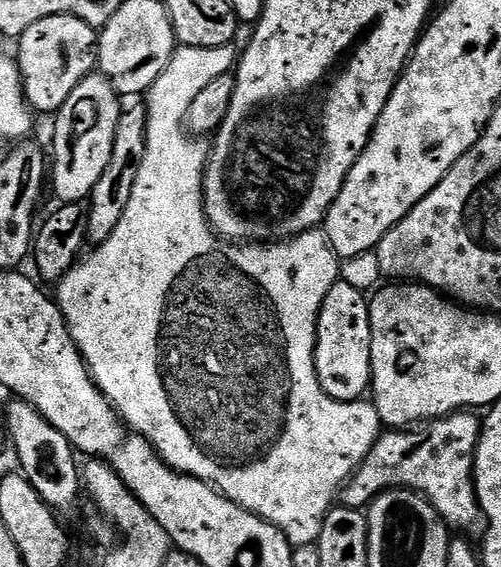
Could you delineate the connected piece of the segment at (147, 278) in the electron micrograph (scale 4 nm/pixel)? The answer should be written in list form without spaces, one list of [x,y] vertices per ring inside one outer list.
[[[234,44],[216,49],[202,49],[188,45],[176,48],[171,61],[161,71],[161,75],[151,84],[145,94],[147,106],[147,142],[145,143],[145,159],[141,159],[141,167],[137,171],[137,183],[133,183],[133,195],[129,199],[129,207],[125,207],[125,215],[121,215],[121,223],[117,223],[117,231],[105,239],[105,243],[92,248],[91,254],[70,269],[57,285],[59,297],[57,304],[63,313],[65,323],[69,327],[69,335],[79,348],[83,362],[91,372],[95,386],[102,391],[107,400],[115,406],[124,425],[132,434],[144,437],[159,452],[159,458],[170,469],[177,473],[187,473],[199,481],[214,485],[224,497],[233,503],[245,507],[250,513],[256,513],[261,519],[273,523],[287,536],[292,545],[314,545],[321,535],[323,520],[336,504],[344,485],[351,479],[351,474],[363,464],[369,451],[381,436],[379,413],[370,400],[338,401],[333,399],[321,387],[315,370],[315,328],[321,311],[321,303],[325,303],[325,295],[334,287],[341,277],[341,259],[332,251],[327,241],[327,234],[322,228],[310,229],[287,241],[274,243],[232,243],[219,236],[207,222],[203,210],[203,167],[207,164],[209,152],[208,142],[198,136],[189,135],[185,128],[185,118],[189,111],[189,103],[197,99],[201,87],[209,79],[217,79],[217,75],[232,72],[237,64],[237,49]]]

